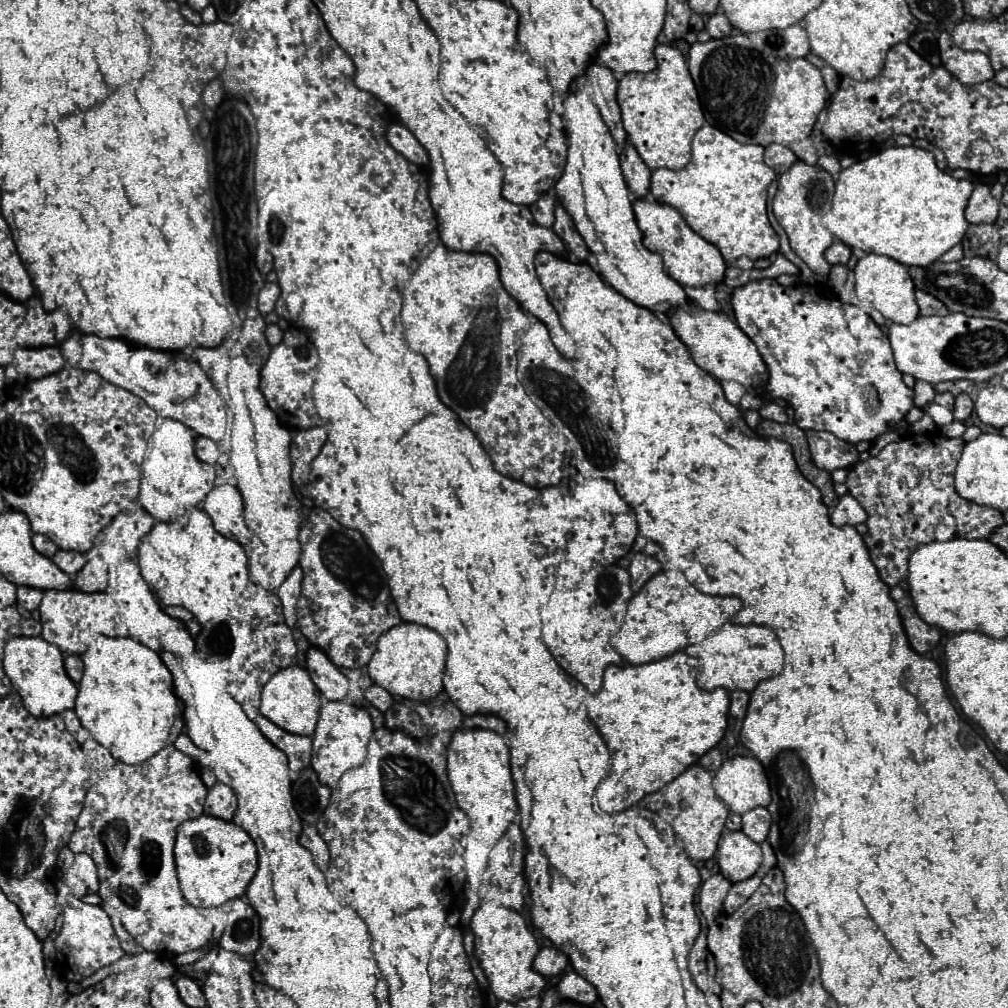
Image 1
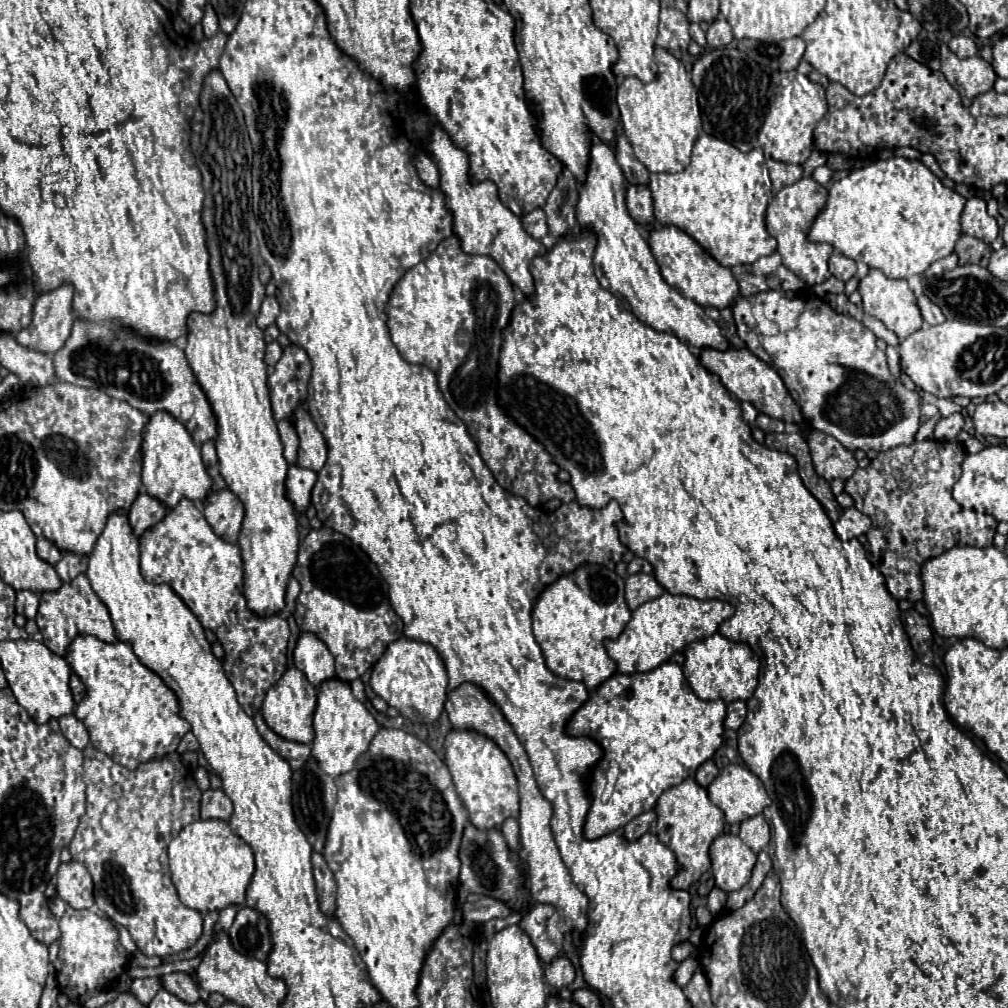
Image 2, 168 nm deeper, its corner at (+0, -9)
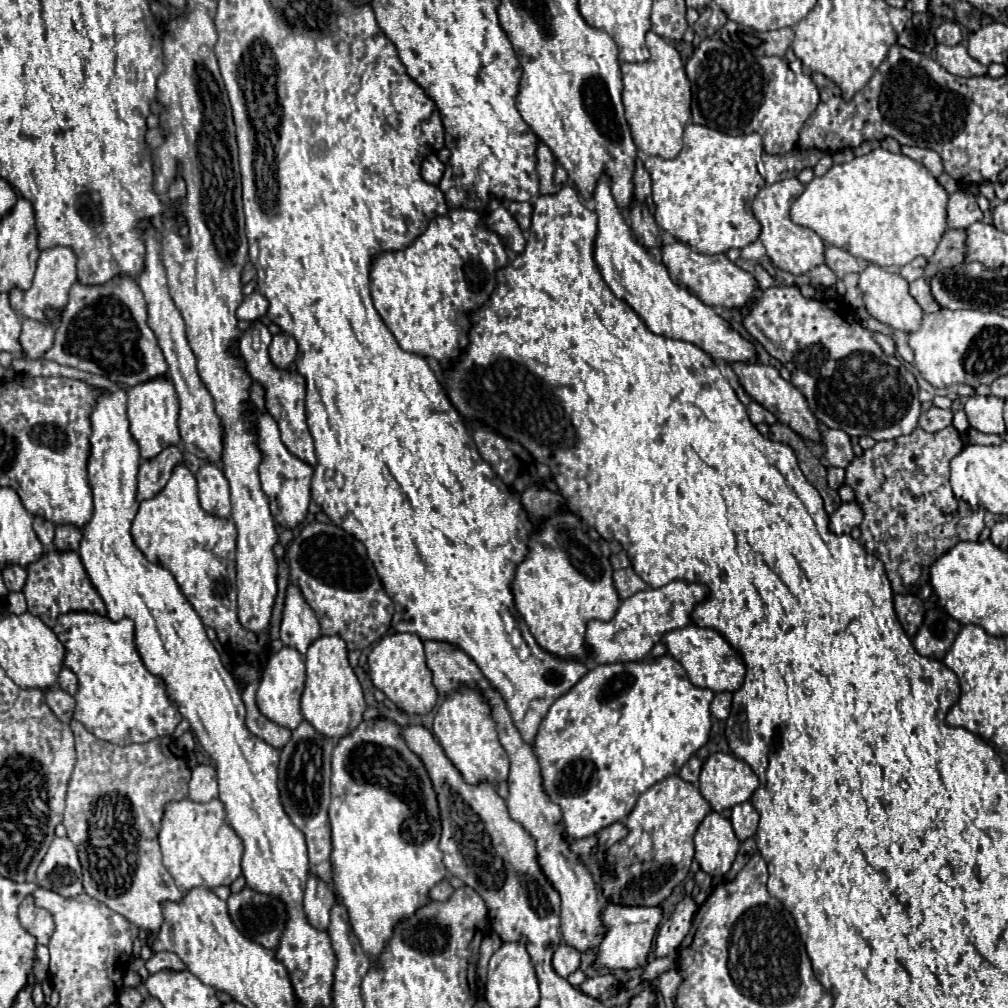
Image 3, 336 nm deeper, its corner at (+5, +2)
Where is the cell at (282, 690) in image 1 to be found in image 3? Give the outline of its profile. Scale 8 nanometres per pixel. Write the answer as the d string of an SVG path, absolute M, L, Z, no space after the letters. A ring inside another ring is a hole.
M284 646L278 652L270 654L266 668L262 672L260 688L256 692L256 704L260 712L284 728L290 728L290 730L296 728L302 720L300 716L300 692L302 690L304 690L304 656L296 648L290 648L290 646Z

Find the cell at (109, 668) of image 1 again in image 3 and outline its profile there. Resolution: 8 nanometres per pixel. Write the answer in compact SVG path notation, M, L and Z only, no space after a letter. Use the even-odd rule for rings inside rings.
M68 612L56 618L52 630L66 648L64 666L78 676L74 718L96 738L126 746L174 734L182 716L168 698L164 680L142 666L134 644L134 622L130 618L112 622L108 616L96 612Z

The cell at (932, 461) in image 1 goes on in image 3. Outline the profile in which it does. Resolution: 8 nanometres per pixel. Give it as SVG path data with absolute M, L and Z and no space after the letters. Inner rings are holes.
M948 426L934 434L916 428L908 436L876 442L874 448L864 450L864 454L860 458L854 458L852 464L846 468L846 484L854 490L856 504L864 512L864 520L860 524L860 532L862 532L860 542L866 548L866 552L874 554L884 562L888 580L896 594L910 594L922 588L930 578L930 566L942 554L952 550L962 540L976 542L984 528L982 516L976 516L972 510L962 508L950 488L948 464L962 450L964 450L964 440L954 426Z

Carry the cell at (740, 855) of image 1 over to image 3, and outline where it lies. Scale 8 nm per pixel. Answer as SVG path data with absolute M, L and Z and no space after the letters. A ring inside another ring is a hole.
M710 812L694 834L694 858L710 876L724 876L740 848L740 840L732 832L732 824L718 812Z

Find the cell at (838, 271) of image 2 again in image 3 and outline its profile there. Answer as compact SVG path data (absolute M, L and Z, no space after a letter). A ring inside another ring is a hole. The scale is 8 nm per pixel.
M826 246L824 252L824 262L826 266L838 276L844 278L850 272L858 272L858 260L844 248L836 248L836 246Z

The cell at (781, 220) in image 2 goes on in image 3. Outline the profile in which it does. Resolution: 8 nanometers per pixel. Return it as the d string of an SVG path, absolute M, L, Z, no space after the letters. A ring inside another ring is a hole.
M788 178L788 180L776 182L776 184L764 186L752 202L752 212L762 226L758 240L764 244L766 254L772 260L772 264L780 270L790 272L790 274L806 274L824 262L822 238L814 230L798 226L790 220L792 200L796 200L796 196L800 196L802 190L804 190L804 186L796 178Z

